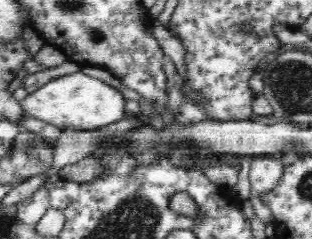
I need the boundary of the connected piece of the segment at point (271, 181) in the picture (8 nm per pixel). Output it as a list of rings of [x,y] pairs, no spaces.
[[[280,155],[254,156],[248,175],[250,188],[259,198],[273,194],[285,167]]]

